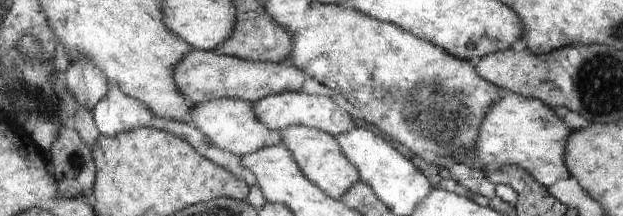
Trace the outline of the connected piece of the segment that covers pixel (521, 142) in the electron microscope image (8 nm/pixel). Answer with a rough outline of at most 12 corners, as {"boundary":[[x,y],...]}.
{"boundary":[[502,89],[478,128],[470,173],[572,177],[574,129],[542,100]]}

